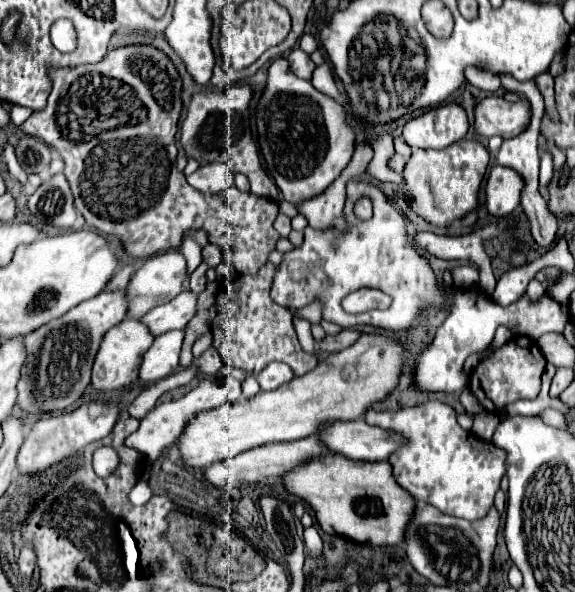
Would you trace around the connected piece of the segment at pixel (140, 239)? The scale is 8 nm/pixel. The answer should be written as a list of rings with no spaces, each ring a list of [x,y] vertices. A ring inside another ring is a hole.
[[[132,45],[132,47],[120,47],[120,49],[114,49],[114,51],[110,51],[100,63],[94,63],[94,65],[80,65],[80,67],[70,67],[70,69],[54,69],[54,73],[52,73],[52,83],[54,83],[54,87],[52,87],[52,93],[50,93],[50,97],[48,97],[48,105],[42,109],[42,111],[36,111],[36,113],[32,113],[20,127],[16,127],[16,129],[20,129],[22,133],[26,133],[26,135],[30,135],[30,137],[38,137],[38,139],[42,139],[44,143],[48,143],[50,147],[54,147],[60,155],[62,155],[62,159],[64,159],[64,163],[66,163],[66,169],[64,169],[64,175],[66,175],[66,179],[68,179],[68,183],[70,183],[70,189],[72,189],[72,195],[74,195],[74,205],[76,205],[76,209],[82,213],[82,217],[86,219],[86,223],[90,225],[90,227],[94,227],[98,233],[104,233],[104,235],[114,235],[114,237],[118,237],[118,241],[122,243],[122,247],[124,247],[124,251],[130,255],[130,257],[134,257],[134,259],[140,259],[140,257],[150,257],[150,255],[156,255],[156,253],[162,253],[162,251],[166,251],[166,249],[180,249],[180,245],[182,245],[182,235],[184,235],[184,231],[188,231],[188,229],[204,229],[206,233],[208,233],[208,239],[210,239],[210,243],[216,243],[216,245],[220,245],[224,251],[226,251],[226,255],[228,255],[228,261],[230,261],[230,265],[232,265],[232,269],[236,271],[236,273],[242,273],[242,275],[256,275],[258,273],[258,269],[268,261],[268,255],[274,251],[274,245],[276,245],[276,241],[280,239],[280,235],[274,231],[274,227],[272,227],[272,223],[274,223],[274,219],[276,219],[276,215],[278,215],[278,201],[268,201],[266,197],[259,197],[251,192],[240,192],[240,193],[250,193],[248,195],[248,209],[246,207],[242,207],[240,211],[235,211],[230,207],[230,205],[226,205],[226,207],[222,207],[220,211],[216,211],[214,213],[214,199],[210,197],[210,195],[204,195],[204,193],[200,193],[200,191],[196,191],[196,189],[192,189],[188,183],[186,183],[186,179],[184,179],[184,175],[180,173],[180,171],[176,171],[176,153],[178,153],[178,149],[176,149],[176,131],[178,131],[178,117],[180,117],[180,109],[182,109],[182,99],[180,99],[180,89],[182,89],[182,83],[180,83],[180,79],[178,79],[178,73],[176,73],[176,67],[170,63],[170,59],[162,53],[162,51],[158,51],[158,49],[154,49],[154,47],[144,47],[144,45]]]

